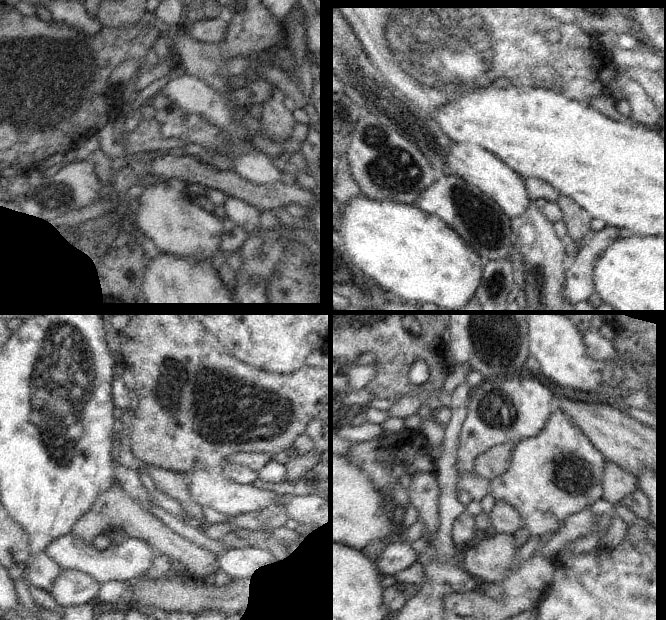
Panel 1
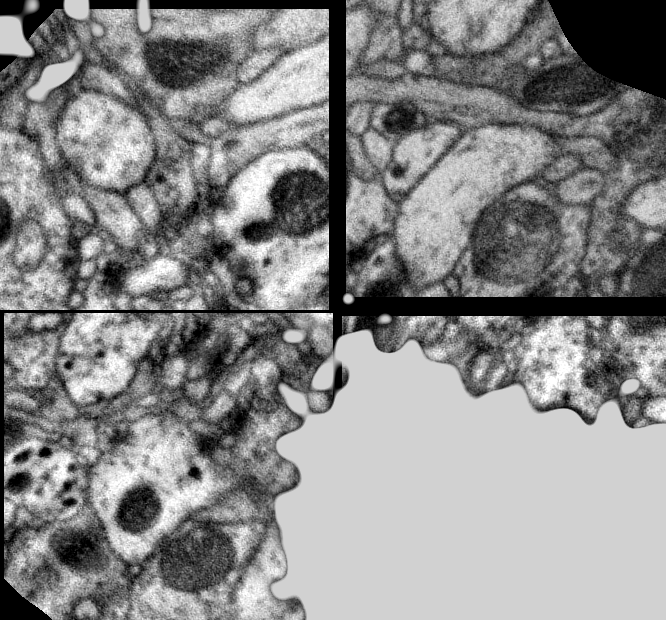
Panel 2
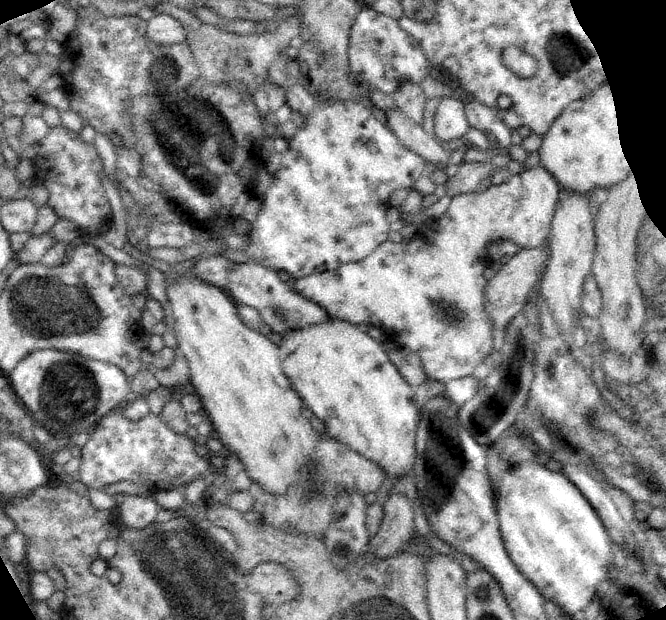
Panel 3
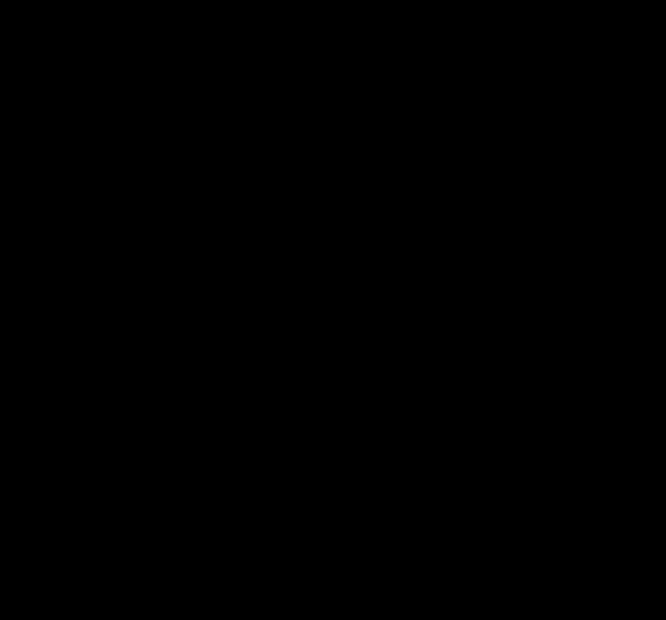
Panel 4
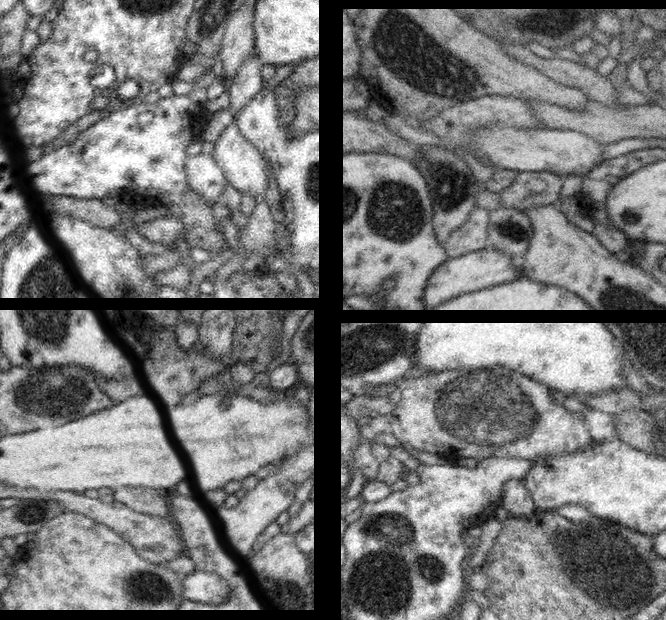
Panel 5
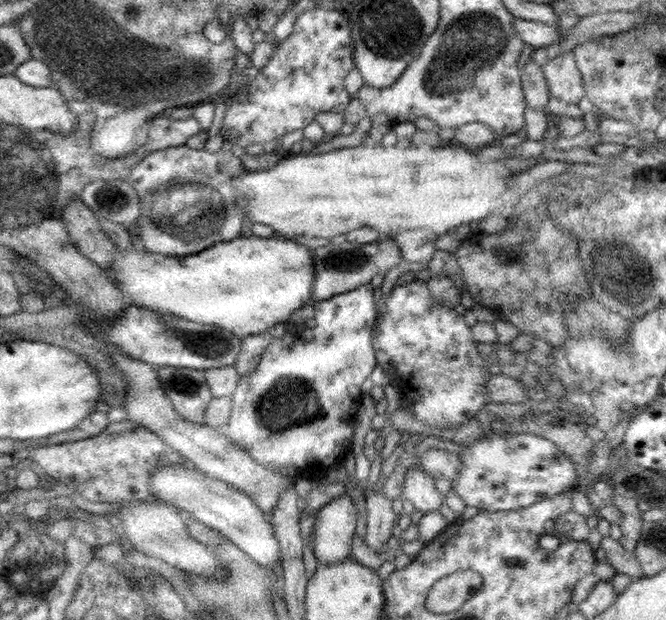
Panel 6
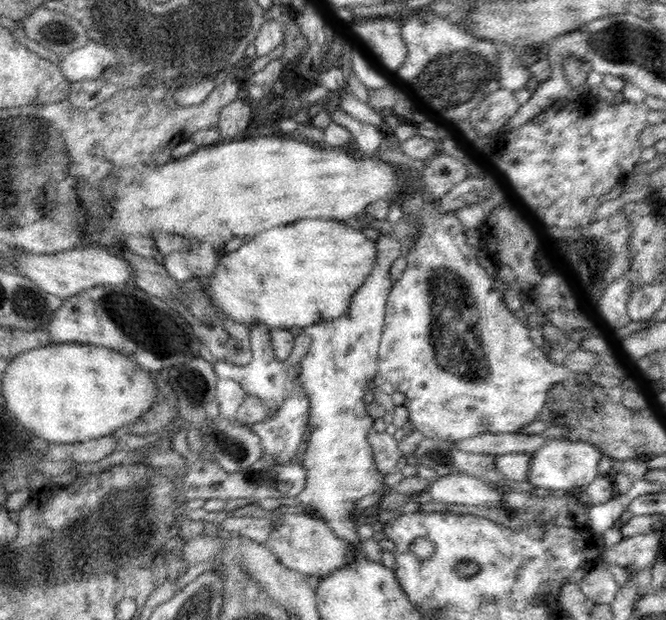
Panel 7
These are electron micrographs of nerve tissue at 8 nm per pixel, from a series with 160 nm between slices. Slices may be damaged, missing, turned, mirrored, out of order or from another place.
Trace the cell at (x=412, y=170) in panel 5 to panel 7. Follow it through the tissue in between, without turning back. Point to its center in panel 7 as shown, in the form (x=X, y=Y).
(x=337, y=373)

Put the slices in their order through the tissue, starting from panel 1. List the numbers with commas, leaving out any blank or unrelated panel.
1, 7, 3, 6, 2, 5

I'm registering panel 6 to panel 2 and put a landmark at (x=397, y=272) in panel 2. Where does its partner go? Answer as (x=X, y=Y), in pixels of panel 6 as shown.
(x=288, y=281)

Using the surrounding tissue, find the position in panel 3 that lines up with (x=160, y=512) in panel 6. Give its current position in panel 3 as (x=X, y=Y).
(x=604, y=369)

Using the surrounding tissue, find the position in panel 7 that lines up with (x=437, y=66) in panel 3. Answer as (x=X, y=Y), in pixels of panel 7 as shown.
(x=510, y=496)

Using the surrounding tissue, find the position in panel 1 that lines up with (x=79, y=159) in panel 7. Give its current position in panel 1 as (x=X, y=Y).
(x=510, y=66)

